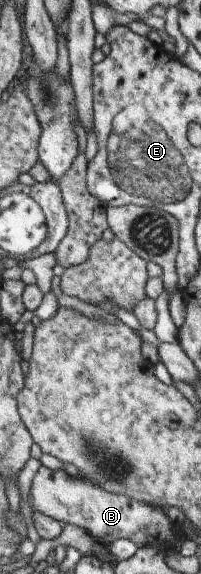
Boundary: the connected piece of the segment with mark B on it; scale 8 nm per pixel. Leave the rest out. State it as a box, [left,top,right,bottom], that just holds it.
[31,465,185,550]

